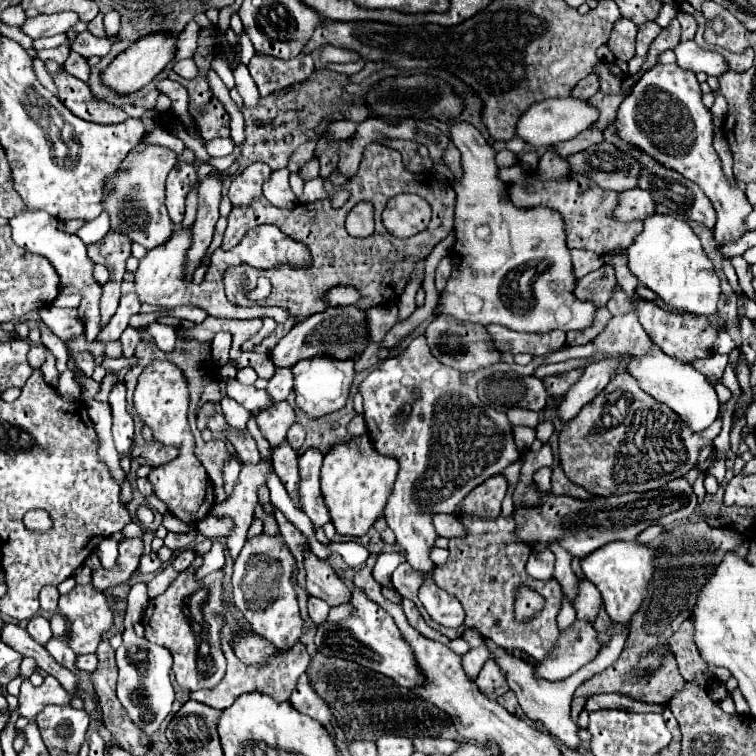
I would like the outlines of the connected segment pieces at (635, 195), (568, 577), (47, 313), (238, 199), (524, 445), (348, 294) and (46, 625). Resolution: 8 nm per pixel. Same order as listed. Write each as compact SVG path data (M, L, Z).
M632 188L618 194L618 208L616 208L616 220L620 222L632 222L632 220L644 220L646 216L656 212L656 204L650 196L650 192Z
M552 544L550 550L554 552L556 556L556 566L554 566L554 580L558 580L562 592L566 594L568 602L572 604L574 598L576 598L576 592L578 592L578 578L574 576L572 568L570 568L570 560L572 556L558 544Z
M46 306L38 310L40 320L50 326L50 330L60 336L64 342L70 340L72 336L78 336L84 332L84 324L78 316L76 308L54 308L54 306Z
M238 176L232 180L232 186L230 186L230 192L228 192L228 198L234 206L246 206L252 202L254 196L260 196L262 194L262 188L238 188Z
M514 426L514 438L516 438L518 450L520 450L520 452L526 452L526 450L532 446L532 442L534 442L536 434L534 434L534 430L532 430L532 428Z
M338 286L334 288L334 292L328 294L328 300L332 304L352 304L358 300L358 290L352 290L352 288L344 288L344 286Z
M34 616L30 622L28 622L28 634L38 642L38 644L46 644L48 640L50 640L50 636L52 636L52 632L50 632L50 622L48 622L48 618L44 618L44 616Z

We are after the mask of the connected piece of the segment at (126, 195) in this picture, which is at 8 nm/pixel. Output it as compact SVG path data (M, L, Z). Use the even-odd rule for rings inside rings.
M140 142L120 164L120 172L106 180L102 206L110 214L112 230L118 230L130 236L134 242L150 248L164 244L166 238L174 234L174 224L168 218L166 204L164 204L164 182L168 172L178 162L176 154L164 146L146 146ZM114 188L114 192L108 192Z

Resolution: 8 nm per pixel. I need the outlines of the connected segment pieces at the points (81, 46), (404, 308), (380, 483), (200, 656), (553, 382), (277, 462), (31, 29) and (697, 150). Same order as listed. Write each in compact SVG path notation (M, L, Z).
M84 30L82 34L76 36L76 40L72 44L72 50L86 60L92 58L92 56L106 56L116 40L118 38L96 38L88 30Z
M412 278L410 282L412 282L412 284L406 288L406 292L404 292L402 300L398 300L398 316L400 316L400 320L398 320L398 322L406 320L406 318L416 310L414 296L416 296L416 292L418 292L418 278Z
M364 434L362 438L352 438L346 444L336 444L332 452L326 454L320 474L320 488L322 498L326 500L326 508L330 512L330 522L334 524L336 532L342 536L364 536L376 518L384 512L386 498L390 488L394 486L398 474L398 462L390 460L388 456L378 456L374 446Z
M196 556L194 564L184 570L176 580L174 584L170 584L170 588L160 594L158 598L152 598L146 612L144 612L144 618L142 618L142 626L144 626L144 638L150 640L152 644L160 644L160 646L166 646L172 656L174 656L174 666L172 666L172 672L176 676L176 682L180 684L180 688L184 690L200 690L200 688L214 688L222 682L222 676L226 674L226 660L224 660L224 654L222 654L222 648L220 648L220 630L224 626L224 604L222 604L222 580L224 580L224 574L222 570L216 570L212 574L208 574L204 580L196 580L196 570L202 562L202 556Z
M578 368L578 370L570 370L570 372L546 376L546 378L542 378L542 382L544 382L544 388L546 388L546 392L548 392L550 396L562 398L562 396L568 392L568 388L578 382L580 376L582 376L582 370Z
M284 440L282 444L278 444L274 448L274 456L272 456L272 466L274 466L274 472L280 476L280 480L284 482L286 490L290 492L294 504L298 504L298 496L296 496L296 490L298 490L298 482L300 482L300 476L298 476L298 454L290 448L290 444Z
M60 12L60 14L38 14L34 18L26 18L26 22L20 26L24 34L30 38L40 36L54 36L64 34L70 26L78 22L78 16L74 12Z
M658 64L648 70L620 104L616 114L616 132L622 140L634 144L634 148L642 148L642 152L658 160L664 168L676 170L704 190L718 212L714 240L720 246L736 242L748 232L744 220L752 212L752 206L744 190L730 186L722 172L722 162L712 148L714 132L710 110L702 104L700 84L694 72L686 72L678 64Z

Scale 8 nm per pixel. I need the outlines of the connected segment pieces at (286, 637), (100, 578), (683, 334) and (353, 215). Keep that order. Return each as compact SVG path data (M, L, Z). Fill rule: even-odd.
M258 534L250 538L238 560L234 562L232 576L232 594L236 608L244 614L252 630L266 640L274 642L278 650L290 650L302 636L302 618L298 610L298 594L292 584L292 572L296 568L296 560L288 550L282 534Z
M124 538L118 546L118 564L113 569L106 570L100 568L93 571L92 582L94 586L104 592L112 586L118 586L122 582L126 582L140 566L140 556L142 556L142 540L140 538Z
M642 300L635 304L634 309L638 315L639 322L651 340L663 352L672 358L678 358L680 362L692 362L692 360L702 360L708 358L714 350L716 334L720 328L726 328L726 322L722 320L720 314L712 316L682 316L676 312L663 310L650 301Z
M370 202L356 204L346 218L346 230L354 238L370 236L374 232L374 206Z

